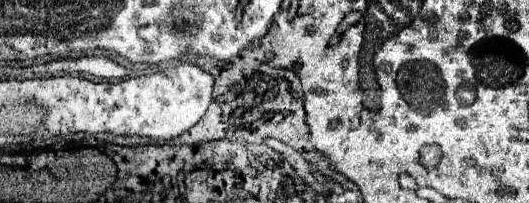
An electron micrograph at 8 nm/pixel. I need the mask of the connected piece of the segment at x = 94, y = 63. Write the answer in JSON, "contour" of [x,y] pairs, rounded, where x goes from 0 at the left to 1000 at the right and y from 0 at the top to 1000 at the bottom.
{"contour":[[[166,271],[166,281],[144,281],[144,291],[106,291],[91,300],[83,320],[64,330],[68,360],[110,360],[110,350],[129,350],[129,360],[170,360],[181,379],[197,389],[231,389],[238,369],[238,340],[223,310],[216,310],[204,281],[193,271]]]}

